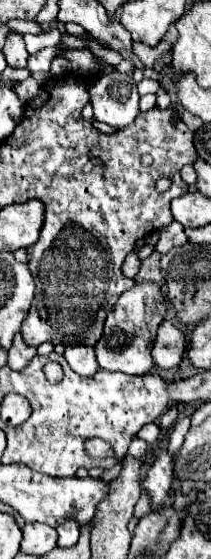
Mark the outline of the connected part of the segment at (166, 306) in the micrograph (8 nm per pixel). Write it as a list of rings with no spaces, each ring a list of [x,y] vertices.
[[[135,283],[127,293],[119,297],[119,301],[113,305],[111,313],[107,315],[105,329],[101,339],[95,345],[97,363],[103,369],[109,371],[121,371],[127,375],[145,375],[155,367],[155,361],[151,357],[151,345],[155,343],[157,329],[171,313],[171,303],[167,301],[163,289],[153,283]]]

